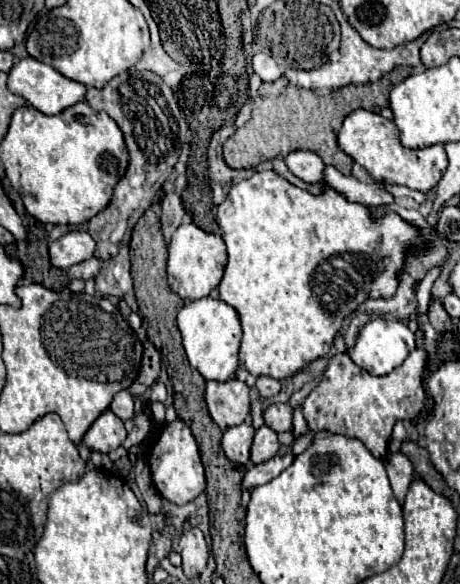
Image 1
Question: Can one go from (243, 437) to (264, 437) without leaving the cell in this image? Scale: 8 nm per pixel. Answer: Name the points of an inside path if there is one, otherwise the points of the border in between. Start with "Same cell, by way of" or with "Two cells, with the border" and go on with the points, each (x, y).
Two cells, with the border (251, 464), (250, 450), (253, 444), (253, 439), (256, 431)

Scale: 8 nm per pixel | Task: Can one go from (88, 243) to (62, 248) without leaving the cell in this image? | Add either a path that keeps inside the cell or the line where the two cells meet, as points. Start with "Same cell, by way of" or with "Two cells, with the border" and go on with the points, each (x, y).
Same cell, by way of (80, 239)

